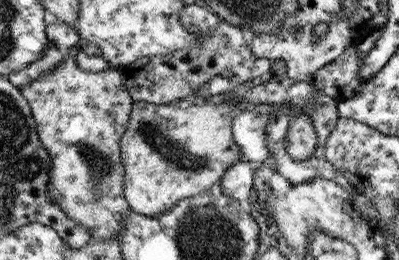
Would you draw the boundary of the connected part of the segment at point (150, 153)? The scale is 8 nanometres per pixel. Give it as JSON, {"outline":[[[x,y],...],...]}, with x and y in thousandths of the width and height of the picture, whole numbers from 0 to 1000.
{"outline":[[[336,388],[323,435],[323,477],[301,542],[301,608],[308,631],[311,762],[343,823],[393,835],[439,796],[459,765],[494,758],[521,738],[529,715],[579,642],[612,604],[589,554],[581,512],[586,450],[614,415],[614,400],[584,388],[491,388],[469,415]]]}

